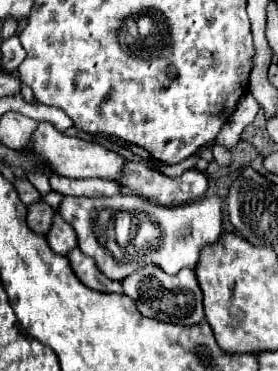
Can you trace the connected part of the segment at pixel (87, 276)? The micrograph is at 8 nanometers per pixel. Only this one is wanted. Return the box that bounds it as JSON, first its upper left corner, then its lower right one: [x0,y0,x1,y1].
[67,248,123,294]

